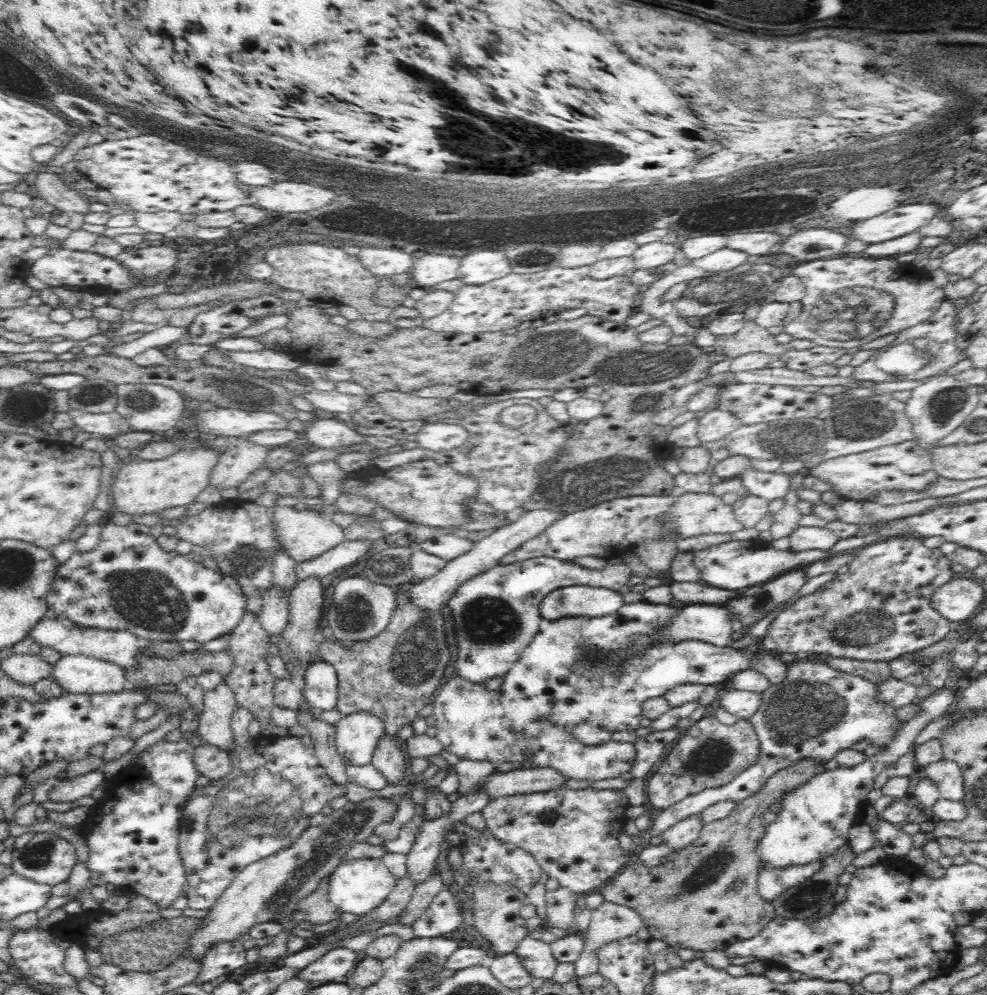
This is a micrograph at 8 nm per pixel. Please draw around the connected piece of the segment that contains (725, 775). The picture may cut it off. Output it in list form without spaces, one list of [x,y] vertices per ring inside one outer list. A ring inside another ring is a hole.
[[[697,715],[696,723],[685,733],[670,750],[656,774],[648,780],[646,796],[653,806],[653,812],[668,808],[706,789],[726,786],[730,780],[758,762],[760,742],[747,720],[739,719],[736,724],[726,726],[716,716],[703,718]]]

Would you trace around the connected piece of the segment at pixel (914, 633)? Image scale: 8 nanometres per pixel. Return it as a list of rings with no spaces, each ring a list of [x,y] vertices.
[[[917,536],[910,537],[894,537],[889,538],[886,541],[876,542],[876,544],[870,544],[863,547],[859,553],[849,562],[849,568],[846,574],[843,576],[837,575],[834,579],[826,582],[819,587],[814,593],[803,596],[791,604],[780,610],[778,616],[771,622],[767,628],[767,633],[770,634],[772,640],[775,642],[775,646],[778,651],[792,652],[801,656],[803,654],[830,654],[834,658],[849,658],[852,660],[860,661],[872,661],[872,662],[890,662],[890,660],[901,657],[902,655],[910,655],[913,651],[922,650],[922,648],[928,648],[932,644],[946,638],[949,632],[952,630],[950,627],[950,621],[946,620],[939,612],[933,609],[930,604],[930,597],[932,596],[935,588],[941,587],[943,584],[952,580],[952,574],[954,573],[950,569],[949,557],[943,555],[939,548],[930,549],[924,545],[923,538]]]

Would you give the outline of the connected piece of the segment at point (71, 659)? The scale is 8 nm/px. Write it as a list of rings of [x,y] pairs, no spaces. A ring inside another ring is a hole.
[[[62,655],[50,676],[70,694],[108,694],[128,687],[121,666],[86,655]]]

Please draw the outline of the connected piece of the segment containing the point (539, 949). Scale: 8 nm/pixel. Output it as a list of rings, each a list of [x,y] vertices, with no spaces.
[[[528,935],[520,940],[513,952],[532,978],[551,979],[559,963],[548,943]]]

